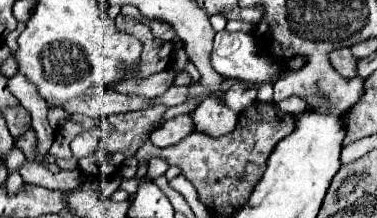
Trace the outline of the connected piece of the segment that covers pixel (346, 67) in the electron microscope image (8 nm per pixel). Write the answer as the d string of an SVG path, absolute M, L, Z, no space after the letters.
M349 48L333 50L333 52L329 54L329 62L331 62L331 66L333 66L341 76L355 76L355 74L357 74L357 70L355 70L357 58L353 58L353 54L351 54Z

